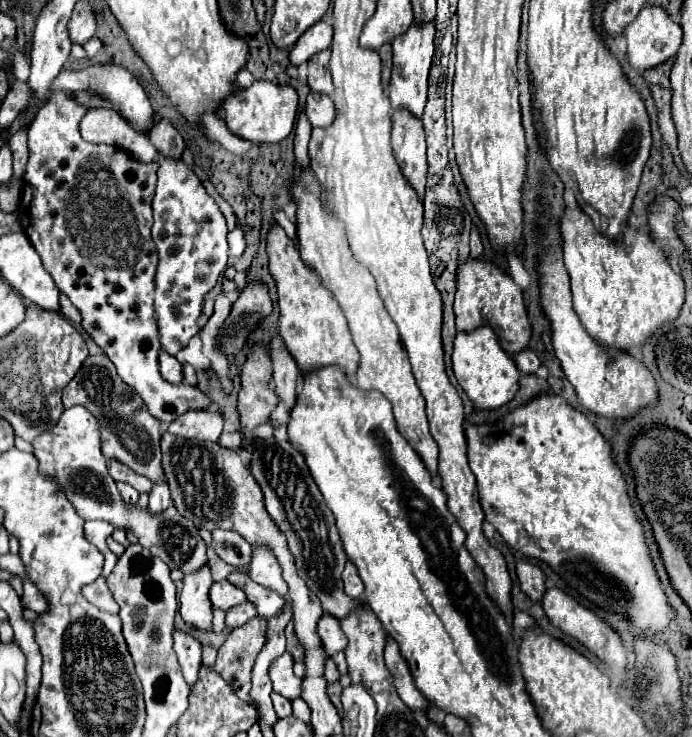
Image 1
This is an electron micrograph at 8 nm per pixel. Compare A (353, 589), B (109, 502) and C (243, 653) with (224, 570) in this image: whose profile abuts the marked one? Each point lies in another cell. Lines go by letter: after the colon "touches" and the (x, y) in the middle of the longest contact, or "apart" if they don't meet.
A: apart
B: touches (205, 545)
C: apart

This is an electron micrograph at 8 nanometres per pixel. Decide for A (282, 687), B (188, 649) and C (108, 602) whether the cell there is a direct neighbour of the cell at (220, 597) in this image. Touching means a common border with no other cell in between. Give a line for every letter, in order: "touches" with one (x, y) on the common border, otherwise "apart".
A: apart
B: apart
C: apart

